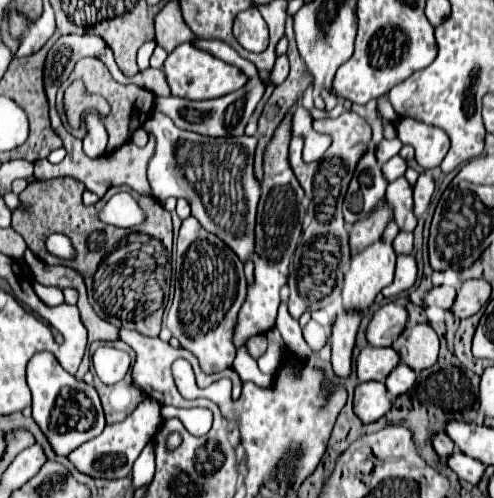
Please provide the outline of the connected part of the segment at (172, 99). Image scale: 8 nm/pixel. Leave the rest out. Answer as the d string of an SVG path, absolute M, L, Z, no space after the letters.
M196 40L194 46L218 56L220 60L240 68L246 76L248 76L248 82L244 86L244 90L236 90L234 94L228 94L228 96L222 96L222 98L214 98L214 100L200 100L200 102L192 102L192 100L184 100L184 98L176 98L176 96L168 96L168 98L156 98L156 104L154 108L160 110L162 114L170 116L172 122L176 122L178 128L182 130L190 130L190 132L198 132L198 134L204 134L204 136L242 136L244 134L244 128L250 120L250 116L254 114L258 102L262 100L264 92L266 92L266 84L262 82L258 70L254 68L254 64L242 56L238 56L228 44L220 42L220 40Z

